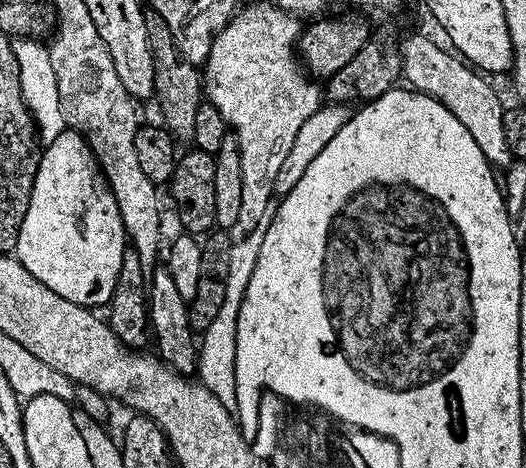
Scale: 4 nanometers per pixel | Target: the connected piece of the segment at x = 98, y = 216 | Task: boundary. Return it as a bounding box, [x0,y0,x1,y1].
[16,129,128,309]

